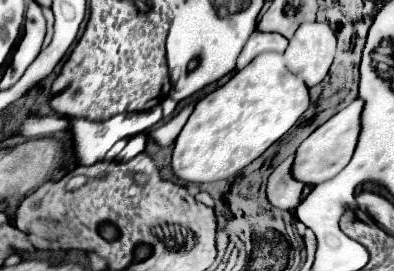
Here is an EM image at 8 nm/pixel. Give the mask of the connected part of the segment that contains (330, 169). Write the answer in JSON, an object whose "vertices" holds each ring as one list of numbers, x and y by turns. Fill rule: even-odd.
{"vertices":[[357,98,355,102,347,104,345,108,341,108,331,120,327,120,323,126,319,126,297,150,297,158,295,158,295,178,303,180,309,186,317,186,333,176,337,176,351,160,355,146,357,146,357,138,359,138,359,130,361,130,361,112,363,112,363,100]]}

